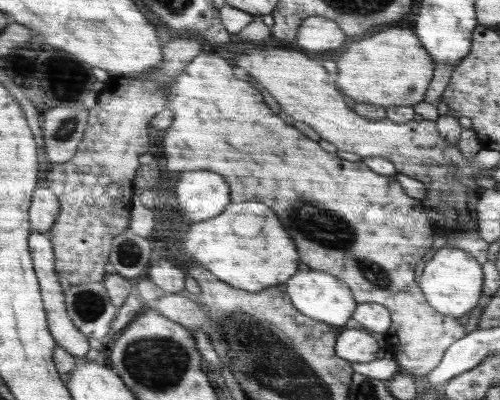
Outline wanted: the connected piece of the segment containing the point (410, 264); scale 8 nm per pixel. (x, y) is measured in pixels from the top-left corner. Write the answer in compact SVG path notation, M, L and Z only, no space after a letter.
M215 53L198 54L183 69L183 73L179 73L179 77L169 81L165 94L173 104L173 122L163 136L166 170L181 173L215 170L217 174L223 174L227 182L231 182L231 194L235 194L231 200L245 202L261 198L261 202L267 202L267 206L279 214L279 222L291 240L299 242L306 268L327 271L342 279L350 287L358 304L376 303L390 312L392 325L384 334L385 350L395 356L401 371L415 374L417 378L430 374L442 363L446 350L466 337L466 325L461 324L458 318L435 311L425 302L425 296L413 278L415 264L429 252L433 244L433 228L423 212L421 202L407 196L395 176L381 176L361 164L361 161L355 164L321 150L317 142L309 140L299 130L277 118L263 102L261 92L257 92L247 81L236 78L231 64Z

